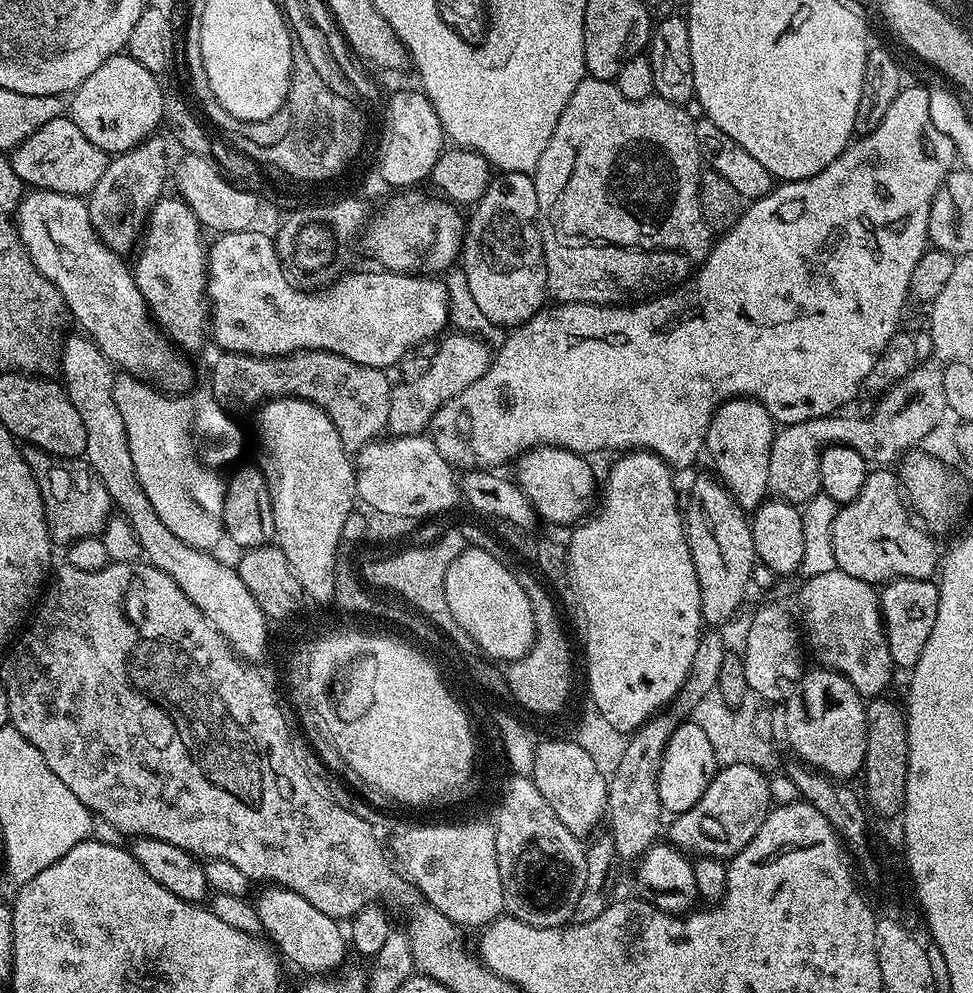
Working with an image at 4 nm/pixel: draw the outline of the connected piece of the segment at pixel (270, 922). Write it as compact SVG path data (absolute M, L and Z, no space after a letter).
M279 886L261 888L264 889L261 890L260 897L255 897L254 900L258 922L262 922L263 935L274 945L275 951L285 961L288 959L290 963L297 964L304 974L333 973L340 966L338 964L344 955L350 952L345 929L343 932L338 921L322 914L322 910L317 910L315 906L310 906L310 902L306 902L302 894L294 894L294 890Z

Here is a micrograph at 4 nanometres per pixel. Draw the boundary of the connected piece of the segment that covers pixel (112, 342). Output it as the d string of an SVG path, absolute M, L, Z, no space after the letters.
M32 190L20 201L14 213L20 240L30 254L34 266L62 294L69 317L80 323L79 331L96 343L117 369L129 376L136 376L168 394L183 394L193 387L192 368L183 360L175 344L164 335L150 315L150 309L136 285L133 269L119 253L111 252L100 240L90 222L90 210L81 197Z

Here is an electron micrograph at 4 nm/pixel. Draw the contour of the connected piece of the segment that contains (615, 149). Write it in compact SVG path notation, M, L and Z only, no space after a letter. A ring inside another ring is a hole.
M585 78L574 90L574 94L570 94L570 102L566 102L558 118L558 126L554 126L554 134L550 134L550 142L546 142L546 150L542 150L542 158L538 158L538 166L534 173L540 211L538 223L540 234L544 238L548 295L553 301L562 304L609 306L643 302L683 284L707 260L709 252L712 251L714 233L709 228L706 218L702 218L700 209L702 161L696 137L696 120L687 112L688 110L687 107L661 100L655 94L647 100L631 100L623 96L611 80Z

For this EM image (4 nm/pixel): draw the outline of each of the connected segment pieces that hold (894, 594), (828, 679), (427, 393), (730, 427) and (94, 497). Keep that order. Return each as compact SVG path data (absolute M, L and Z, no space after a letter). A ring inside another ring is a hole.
M898 578L889 580L879 589L880 613L884 616L884 633L890 646L890 658L897 669L910 670L922 658L926 638L934 630L934 618L938 618L940 589L932 580Z
M816 666L816 669L813 672L810 670L805 671L803 676L799 680L796 688L793 689L792 694L786 700L786 703L783 705L784 708L784 732L788 735L788 744L797 752L799 759L803 763L807 764L810 768L815 768L818 772L823 772L825 776L830 776L833 778L848 778L844 776L852 776L861 771L864 767L864 755L866 754L866 700L865 697L860 696L854 690L854 686L846 679L842 673L836 671L835 668L826 668L823 666Z
M452 332L438 343L437 350L426 370L416 378L397 383L391 394L390 416L387 431L392 436L415 436L423 433L430 424L433 414L445 405L450 398L462 394L486 372L491 364L491 347L475 335Z
M737 396L720 405L704 439L706 456L712 459L716 467L715 475L738 506L748 514L755 512L769 495L770 446L773 435L774 421L766 406L747 396Z
M31 446L25 447L23 453L25 462L32 467L38 490L42 494L44 517L53 545L69 546L80 539L99 537L107 526L114 505L106 486L102 486L102 478L94 474L87 459L52 456Z

